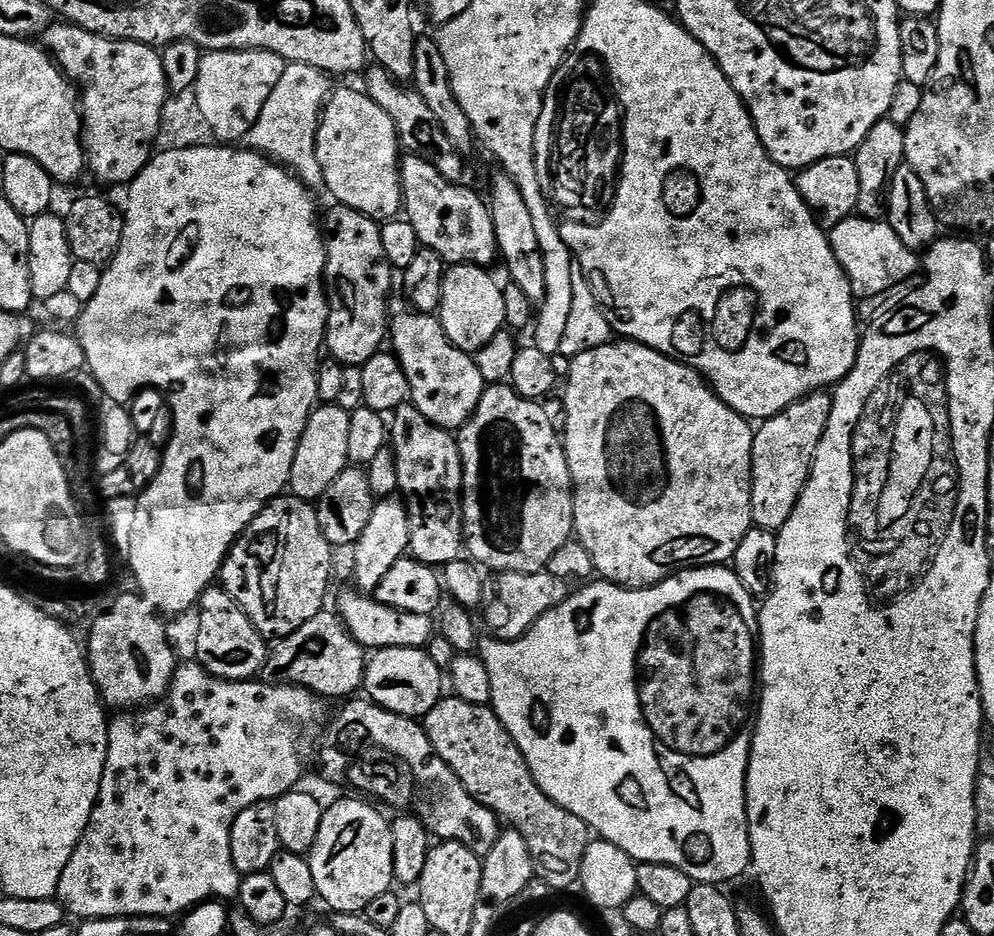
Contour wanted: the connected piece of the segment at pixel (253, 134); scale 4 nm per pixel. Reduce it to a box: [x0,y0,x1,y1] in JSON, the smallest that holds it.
[246,63,334,190]

